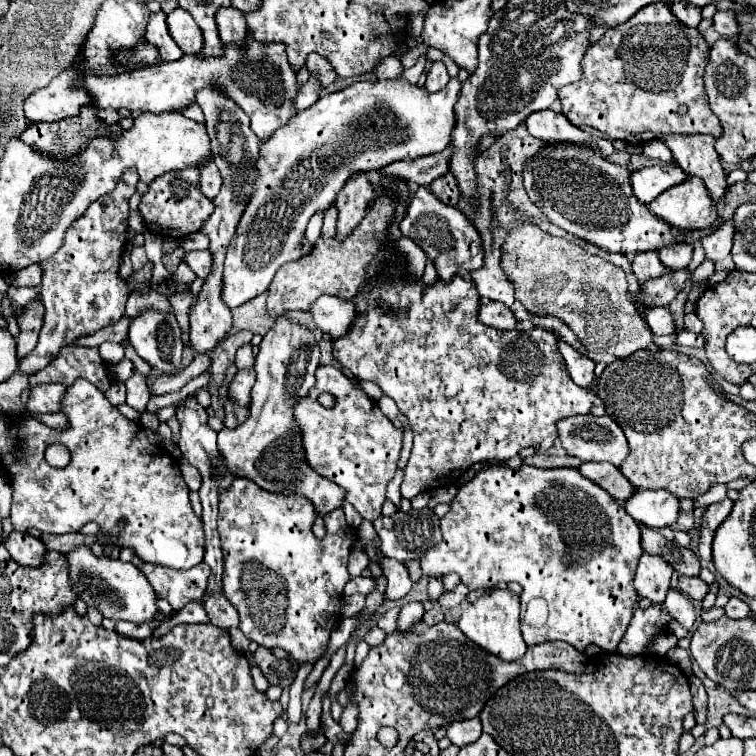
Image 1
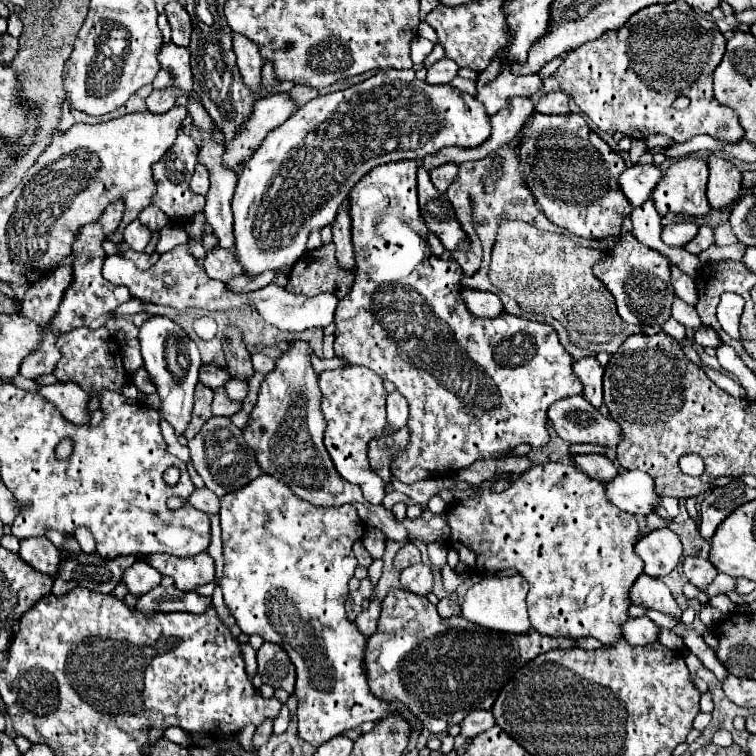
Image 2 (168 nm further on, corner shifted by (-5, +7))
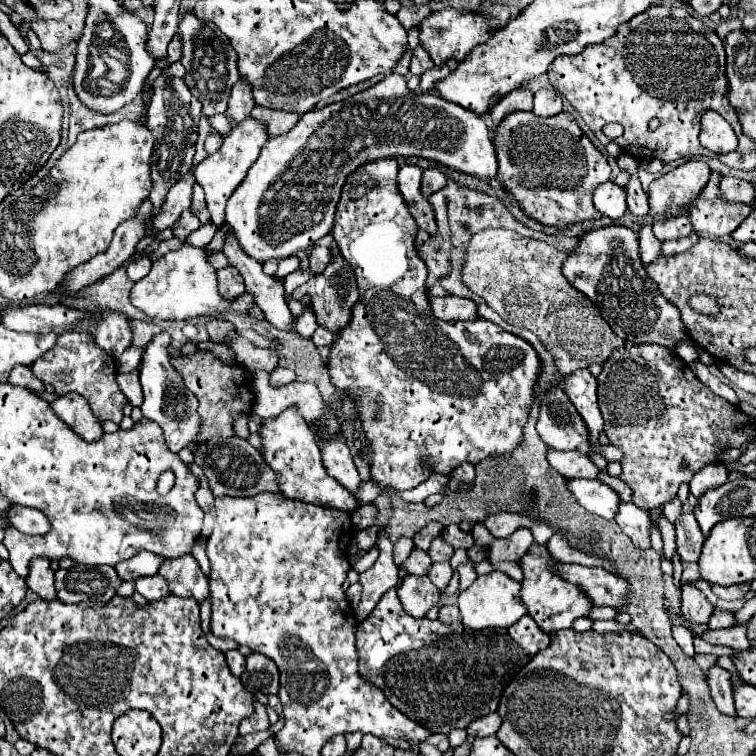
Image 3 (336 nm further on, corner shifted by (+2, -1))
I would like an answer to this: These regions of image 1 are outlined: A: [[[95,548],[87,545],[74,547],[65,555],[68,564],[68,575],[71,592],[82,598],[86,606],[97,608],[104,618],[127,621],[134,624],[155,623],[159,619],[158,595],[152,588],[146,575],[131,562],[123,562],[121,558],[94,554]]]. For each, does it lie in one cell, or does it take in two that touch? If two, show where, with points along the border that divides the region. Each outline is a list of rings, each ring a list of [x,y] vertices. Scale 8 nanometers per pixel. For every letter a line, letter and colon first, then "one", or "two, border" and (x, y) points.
A: one

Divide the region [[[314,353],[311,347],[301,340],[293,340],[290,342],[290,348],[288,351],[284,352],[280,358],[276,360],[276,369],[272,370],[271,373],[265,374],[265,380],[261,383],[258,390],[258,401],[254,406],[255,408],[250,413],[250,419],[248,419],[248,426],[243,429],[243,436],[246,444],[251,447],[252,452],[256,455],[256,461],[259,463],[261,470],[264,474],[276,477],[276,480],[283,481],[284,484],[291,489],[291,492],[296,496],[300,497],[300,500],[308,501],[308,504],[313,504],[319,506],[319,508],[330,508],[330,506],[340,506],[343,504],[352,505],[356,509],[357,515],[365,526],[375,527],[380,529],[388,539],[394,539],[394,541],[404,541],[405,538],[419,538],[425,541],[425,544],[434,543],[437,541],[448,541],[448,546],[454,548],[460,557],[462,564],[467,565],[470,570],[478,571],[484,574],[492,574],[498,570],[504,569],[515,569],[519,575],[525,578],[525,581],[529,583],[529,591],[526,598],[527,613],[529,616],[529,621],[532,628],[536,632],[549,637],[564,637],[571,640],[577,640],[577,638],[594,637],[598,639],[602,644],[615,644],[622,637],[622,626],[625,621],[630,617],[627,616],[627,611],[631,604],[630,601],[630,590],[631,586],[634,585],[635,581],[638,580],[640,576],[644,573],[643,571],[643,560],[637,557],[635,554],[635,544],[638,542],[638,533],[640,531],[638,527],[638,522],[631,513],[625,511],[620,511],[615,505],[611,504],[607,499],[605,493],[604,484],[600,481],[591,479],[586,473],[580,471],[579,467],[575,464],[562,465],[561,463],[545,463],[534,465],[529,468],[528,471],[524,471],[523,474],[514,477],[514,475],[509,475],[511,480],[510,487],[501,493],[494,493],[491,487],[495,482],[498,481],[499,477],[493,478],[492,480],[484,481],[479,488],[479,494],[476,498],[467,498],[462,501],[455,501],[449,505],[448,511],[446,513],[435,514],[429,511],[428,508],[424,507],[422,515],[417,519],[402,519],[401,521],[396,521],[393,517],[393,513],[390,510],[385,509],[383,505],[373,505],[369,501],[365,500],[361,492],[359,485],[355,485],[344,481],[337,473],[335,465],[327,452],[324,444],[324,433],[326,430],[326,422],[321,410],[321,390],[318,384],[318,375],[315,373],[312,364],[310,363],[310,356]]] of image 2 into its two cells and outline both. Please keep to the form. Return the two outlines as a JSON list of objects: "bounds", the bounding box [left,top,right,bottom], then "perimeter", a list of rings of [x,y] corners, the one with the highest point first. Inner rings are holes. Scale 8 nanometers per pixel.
[{"bounds":[242,341,451,544],"perimeter":[[[291,341],[289,350],[276,360],[276,369],[265,374],[265,380],[259,387],[257,404],[250,413],[248,426],[242,431],[261,470],[283,481],[293,494],[299,496],[300,500],[308,501],[308,504],[319,508],[352,505],[365,526],[380,529],[388,539],[400,542],[405,538],[416,537],[425,541],[425,544],[448,541],[451,528],[448,528],[446,513],[435,514],[424,507],[422,515],[417,519],[396,521],[390,510],[383,505],[369,503],[363,497],[359,485],[344,481],[337,473],[324,444],[326,422],[321,410],[318,375],[310,363],[313,353],[305,341]]]},{"bounds":[446,463,644,644],"perimeter":[[[545,463],[534,465],[523,474],[514,477],[509,475],[511,480],[510,487],[501,493],[494,493],[491,487],[498,481],[499,477],[484,481],[479,488],[479,494],[476,498],[467,498],[462,501],[455,501],[449,505],[446,516],[448,519],[448,528],[451,528],[451,535],[448,537],[448,546],[454,548],[460,557],[462,564],[467,565],[470,570],[478,571],[484,574],[492,574],[498,570],[515,569],[519,575],[525,578],[529,583],[529,591],[526,598],[527,613],[532,628],[536,632],[549,637],[564,637],[571,640],[577,638],[594,637],[602,644],[615,644],[622,637],[622,626],[630,617],[627,611],[631,604],[630,590],[635,581],[644,573],[643,560],[635,554],[635,544],[638,542],[638,533],[640,531],[638,522],[631,513],[620,511],[615,505],[607,499],[604,484],[600,481],[591,479],[586,473],[580,471],[575,464],[562,465],[561,463]]]}]

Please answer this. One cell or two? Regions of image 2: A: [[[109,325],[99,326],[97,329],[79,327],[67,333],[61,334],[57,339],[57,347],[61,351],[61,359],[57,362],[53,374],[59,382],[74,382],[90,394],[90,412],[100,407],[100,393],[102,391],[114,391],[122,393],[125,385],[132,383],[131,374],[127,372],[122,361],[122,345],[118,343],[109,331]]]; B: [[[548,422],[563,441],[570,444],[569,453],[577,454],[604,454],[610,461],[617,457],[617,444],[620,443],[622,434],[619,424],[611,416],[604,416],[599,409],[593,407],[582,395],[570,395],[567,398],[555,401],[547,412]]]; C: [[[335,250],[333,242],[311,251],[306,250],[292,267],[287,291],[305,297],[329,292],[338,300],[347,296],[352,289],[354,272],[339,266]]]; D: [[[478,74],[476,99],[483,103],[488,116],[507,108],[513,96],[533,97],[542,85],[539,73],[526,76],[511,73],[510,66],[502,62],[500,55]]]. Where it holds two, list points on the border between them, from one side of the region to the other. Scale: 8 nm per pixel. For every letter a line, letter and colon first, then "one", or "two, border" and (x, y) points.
A: one
B: two, border (570, 444), (600, 444), (605, 449), (604, 453)
C: one
D: one

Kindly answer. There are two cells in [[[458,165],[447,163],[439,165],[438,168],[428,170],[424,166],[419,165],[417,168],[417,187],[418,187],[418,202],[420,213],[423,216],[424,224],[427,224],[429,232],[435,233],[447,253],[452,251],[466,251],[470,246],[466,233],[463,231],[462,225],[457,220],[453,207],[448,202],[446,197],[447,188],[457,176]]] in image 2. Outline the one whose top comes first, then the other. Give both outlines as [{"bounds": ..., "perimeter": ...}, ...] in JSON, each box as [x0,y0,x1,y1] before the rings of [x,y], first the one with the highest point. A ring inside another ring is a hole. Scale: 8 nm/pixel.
[{"bounds":[429,163,458,194],"perimeter":[[[447,163],[444,165],[439,165],[438,168],[429,170],[430,179],[433,186],[440,193],[446,194],[447,188],[451,185],[451,182],[457,176],[458,165],[453,163]]]},{"bounds":[417,165,470,253],"perimeter":[[[419,165],[417,168],[418,202],[424,224],[429,232],[435,233],[447,253],[466,251],[470,246],[462,225],[457,220],[446,194],[435,189],[429,170]]]}]

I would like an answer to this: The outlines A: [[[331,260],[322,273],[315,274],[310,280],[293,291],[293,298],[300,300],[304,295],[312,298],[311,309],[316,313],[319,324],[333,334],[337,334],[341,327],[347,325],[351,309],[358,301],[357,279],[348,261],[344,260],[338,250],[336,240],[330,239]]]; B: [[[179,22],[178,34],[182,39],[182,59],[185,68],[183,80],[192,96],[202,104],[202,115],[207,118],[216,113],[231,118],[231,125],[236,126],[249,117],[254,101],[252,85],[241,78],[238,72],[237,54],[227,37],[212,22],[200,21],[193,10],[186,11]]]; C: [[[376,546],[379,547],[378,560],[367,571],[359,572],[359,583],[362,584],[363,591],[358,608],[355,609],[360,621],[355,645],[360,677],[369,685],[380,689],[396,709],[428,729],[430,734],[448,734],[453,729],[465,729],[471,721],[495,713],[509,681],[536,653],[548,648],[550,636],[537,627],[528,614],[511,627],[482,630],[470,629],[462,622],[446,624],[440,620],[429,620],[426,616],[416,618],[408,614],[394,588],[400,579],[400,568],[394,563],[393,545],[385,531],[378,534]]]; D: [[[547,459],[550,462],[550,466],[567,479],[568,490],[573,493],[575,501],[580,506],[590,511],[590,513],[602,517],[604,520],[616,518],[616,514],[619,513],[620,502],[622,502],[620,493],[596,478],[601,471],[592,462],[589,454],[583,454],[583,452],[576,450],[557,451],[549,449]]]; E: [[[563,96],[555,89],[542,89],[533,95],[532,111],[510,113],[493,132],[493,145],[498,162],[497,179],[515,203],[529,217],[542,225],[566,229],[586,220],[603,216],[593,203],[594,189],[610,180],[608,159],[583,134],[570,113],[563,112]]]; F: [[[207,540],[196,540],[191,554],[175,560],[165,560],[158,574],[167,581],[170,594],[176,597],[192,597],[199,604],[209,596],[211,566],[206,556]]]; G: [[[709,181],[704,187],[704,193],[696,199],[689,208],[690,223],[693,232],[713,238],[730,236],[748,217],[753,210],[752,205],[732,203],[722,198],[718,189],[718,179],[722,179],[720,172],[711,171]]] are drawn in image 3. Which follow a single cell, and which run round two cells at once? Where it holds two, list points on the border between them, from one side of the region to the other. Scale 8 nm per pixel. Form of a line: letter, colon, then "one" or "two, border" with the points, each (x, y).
A: one
B: two, border (241, 78), (231, 87), (225, 113)
C: two, border (393, 588), (390, 588), (360, 621)
D: two, border (596, 479), (569, 478), (567, 480)
E: two, border (532, 110), (538, 116), (543, 117), (562, 112)
F: two, border (191, 553), (199, 564), (203, 575), (208, 580)
G: one

